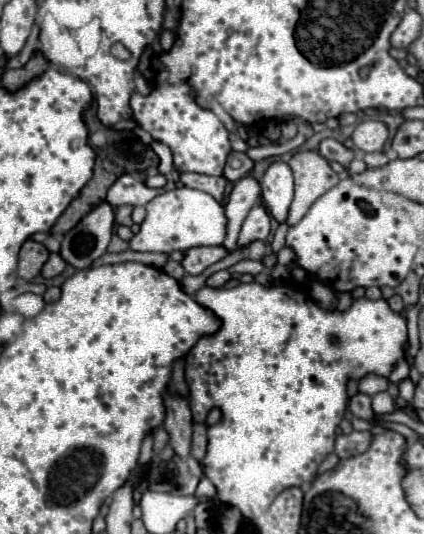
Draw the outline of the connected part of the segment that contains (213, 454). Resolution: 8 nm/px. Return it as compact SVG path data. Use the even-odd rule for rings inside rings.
M241 283L237 287L231 289L211 289L211 287L203 287L195 293L195 301L199 305L203 305L205 309L213 311L213 315L221 321L221 327L217 329L217 333L213 335L203 335L195 347L187 353L185 357L185 379L189 385L189 403L191 403L191 411L193 411L193 419L197 423L203 423L207 419L207 413L213 407L219 407L223 413L223 419L211 427L207 427L207 453L201 461L203 465L203 475L215 485L217 491L217 501L223 505L235 505L241 509L241 513L245 517L255 517L261 515L263 511L269 509L271 501L287 487L301 487L305 483L309 483L315 473L317 467L323 463L323 459L333 453L333 441L335 441L335 429L341 423L345 409L347 409L347 381L351 377L351 373L377 373L381 377L389 377L393 365L397 359L403 357L403 347L407 345L407 325L405 319L397 313L393 313L387 305L385 299L379 301L369 301L365 297L357 299L351 309L347 309L345 313L339 311L323 311L311 297L307 297L303 291L295 291L291 287L281 287L281 285L273 285L273 287L263 287L259 283ZM333 333L353 333L351 337L345 337L341 341L333 339Z

